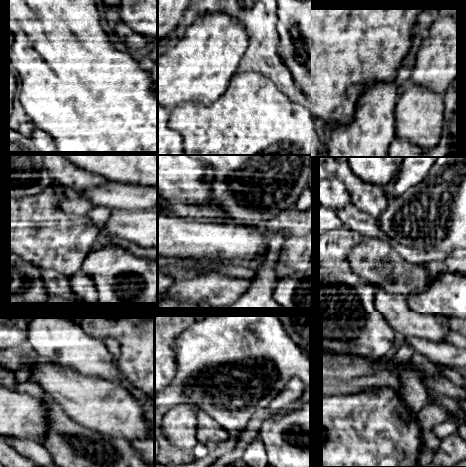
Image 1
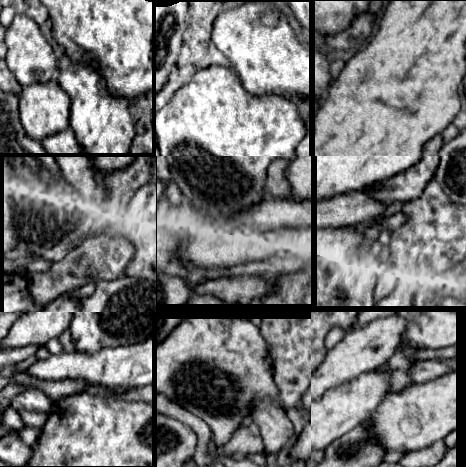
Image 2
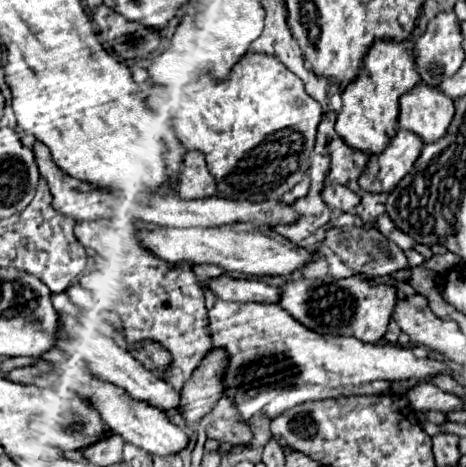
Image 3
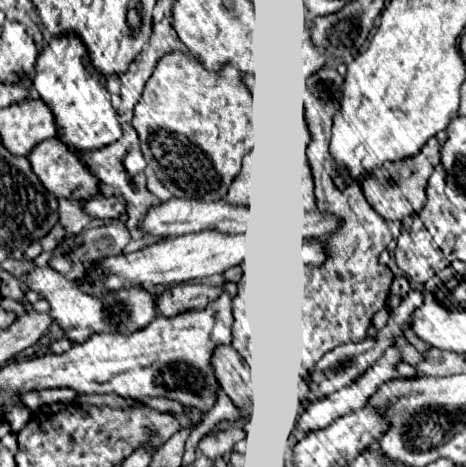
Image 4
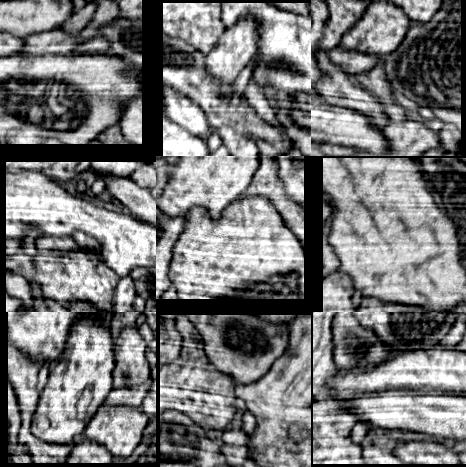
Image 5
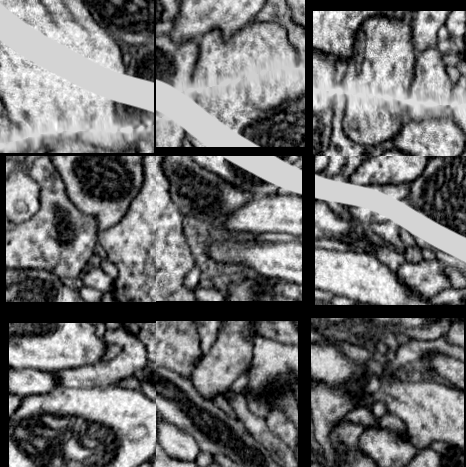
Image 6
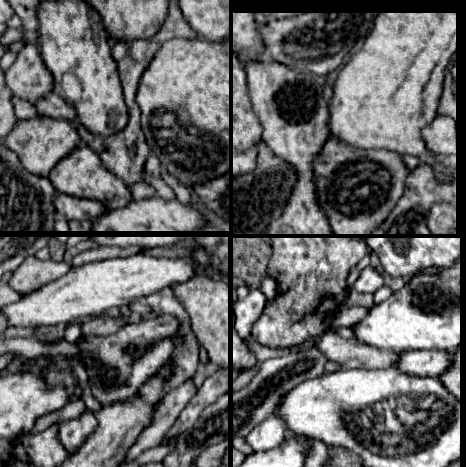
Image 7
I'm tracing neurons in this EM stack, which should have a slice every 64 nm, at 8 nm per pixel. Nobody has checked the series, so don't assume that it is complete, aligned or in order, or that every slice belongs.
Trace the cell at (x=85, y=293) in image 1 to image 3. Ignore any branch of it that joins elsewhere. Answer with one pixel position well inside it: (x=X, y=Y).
(x=83, y=299)

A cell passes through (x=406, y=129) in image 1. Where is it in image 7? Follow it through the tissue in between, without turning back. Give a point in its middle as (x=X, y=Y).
(x=41, y=141)

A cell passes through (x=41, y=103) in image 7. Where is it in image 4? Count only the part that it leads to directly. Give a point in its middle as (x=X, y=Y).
(x=1, y=95)

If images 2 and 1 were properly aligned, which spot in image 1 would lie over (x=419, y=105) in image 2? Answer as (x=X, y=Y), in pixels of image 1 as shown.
(x=60, y=100)

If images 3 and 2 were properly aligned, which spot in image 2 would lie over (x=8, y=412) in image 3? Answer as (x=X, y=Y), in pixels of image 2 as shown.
(x=437, y=404)

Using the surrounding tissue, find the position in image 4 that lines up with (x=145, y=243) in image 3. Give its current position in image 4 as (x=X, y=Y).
(x=346, y=252)

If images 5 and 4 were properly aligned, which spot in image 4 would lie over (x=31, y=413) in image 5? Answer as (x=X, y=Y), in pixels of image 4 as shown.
(x=120, y=114)

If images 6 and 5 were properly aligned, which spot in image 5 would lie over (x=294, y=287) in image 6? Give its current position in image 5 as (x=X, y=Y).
(x=462, y=446)

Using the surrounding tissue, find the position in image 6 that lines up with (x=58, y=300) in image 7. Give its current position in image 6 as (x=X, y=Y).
(x=409, y=299)

